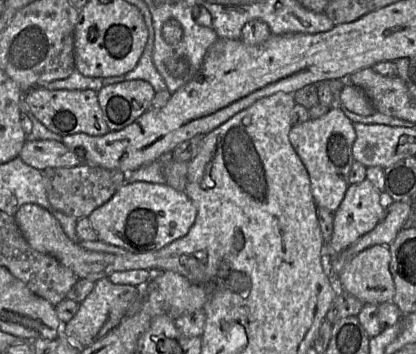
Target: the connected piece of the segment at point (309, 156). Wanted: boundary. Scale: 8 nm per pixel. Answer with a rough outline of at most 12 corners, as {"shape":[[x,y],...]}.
{"shape":[[340,106],[291,127],[317,207],[350,185],[353,122]]}

